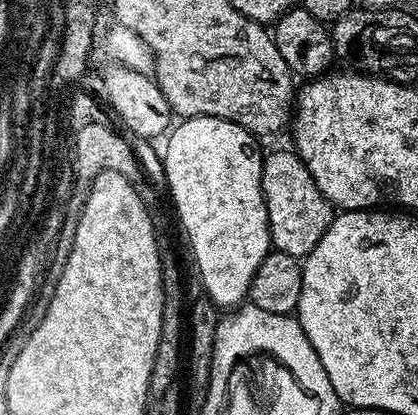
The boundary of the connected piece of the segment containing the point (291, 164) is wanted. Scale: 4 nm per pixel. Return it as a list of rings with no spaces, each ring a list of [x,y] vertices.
[[[293,149],[274,150],[262,160],[262,199],[268,212],[270,244],[273,249],[302,260],[320,244],[320,236],[328,232],[336,210],[316,188],[312,172]]]

